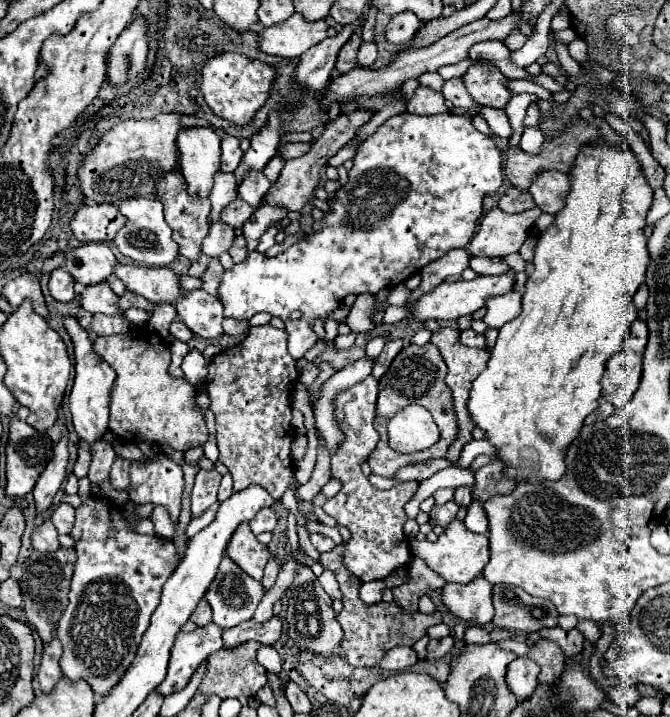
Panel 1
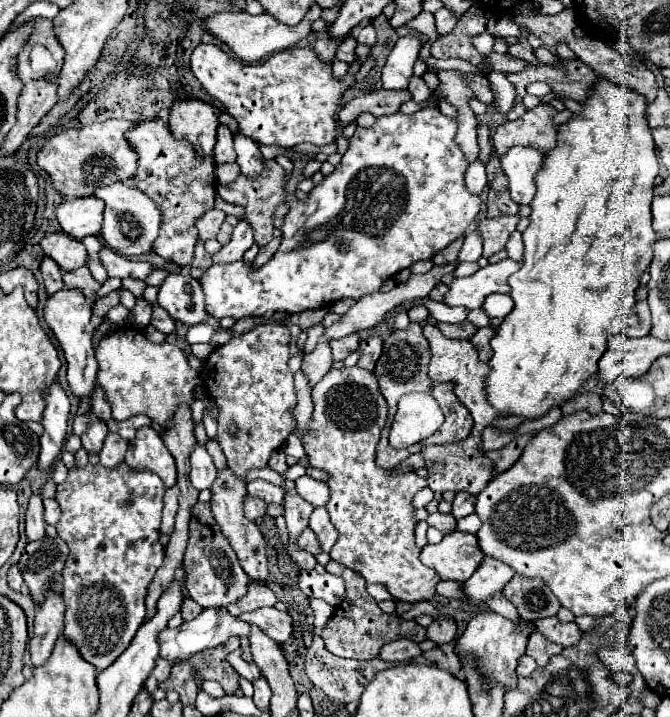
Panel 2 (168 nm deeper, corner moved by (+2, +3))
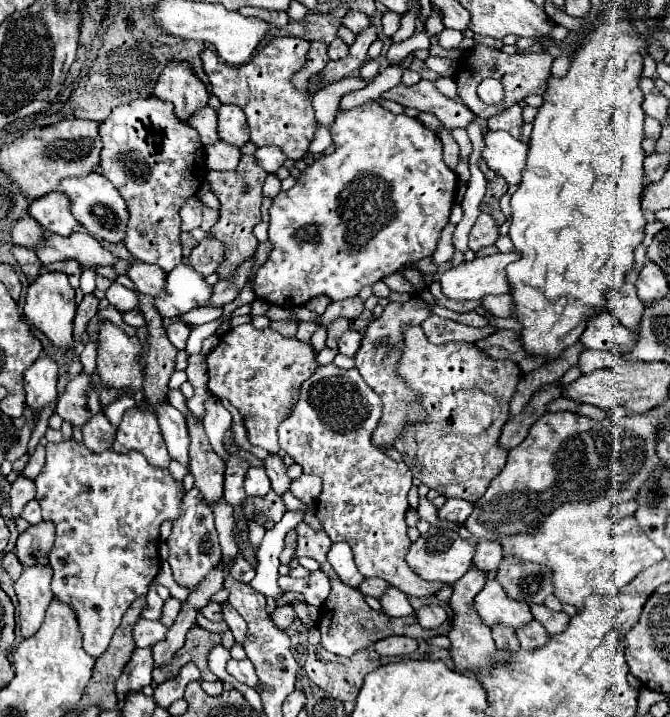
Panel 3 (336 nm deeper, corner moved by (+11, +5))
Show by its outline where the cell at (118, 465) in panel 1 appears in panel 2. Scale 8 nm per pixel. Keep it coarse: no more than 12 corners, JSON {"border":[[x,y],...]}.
{"border":[[108,434],[100,464],[108,470],[122,464],[128,448],[118,434]]}

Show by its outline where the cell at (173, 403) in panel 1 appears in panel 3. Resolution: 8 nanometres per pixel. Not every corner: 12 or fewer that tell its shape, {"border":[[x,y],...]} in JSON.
{"border":[[101,322],[97,372],[109,388],[141,390],[143,350]]}

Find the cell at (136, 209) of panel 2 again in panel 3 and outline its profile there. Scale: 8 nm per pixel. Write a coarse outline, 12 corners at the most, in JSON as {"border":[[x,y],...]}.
{"border":[[99,172],[61,180],[77,222],[121,242],[127,204]]}

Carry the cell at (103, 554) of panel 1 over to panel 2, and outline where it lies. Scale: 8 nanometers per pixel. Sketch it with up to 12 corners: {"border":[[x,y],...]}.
{"border":[[126,464],[58,486],[64,636],[128,648],[164,558],[164,484]]}

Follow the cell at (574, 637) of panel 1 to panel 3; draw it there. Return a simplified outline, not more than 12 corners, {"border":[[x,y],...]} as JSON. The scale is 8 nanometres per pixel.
{"border":[[545,604],[531,606],[533,618],[549,636],[563,632],[569,616]]}

